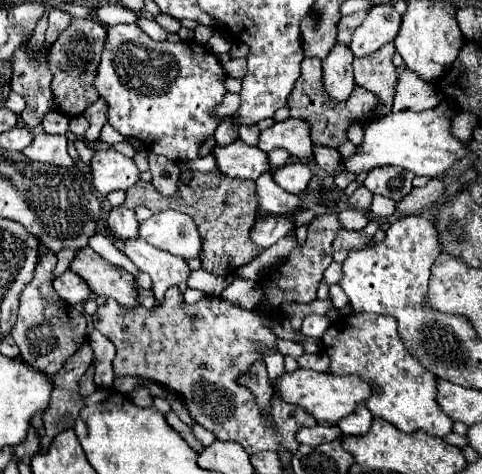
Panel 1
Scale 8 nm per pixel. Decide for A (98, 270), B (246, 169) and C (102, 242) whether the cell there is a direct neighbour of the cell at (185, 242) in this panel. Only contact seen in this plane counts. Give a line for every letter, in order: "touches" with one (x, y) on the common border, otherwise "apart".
A: apart
B: apart
C: apart

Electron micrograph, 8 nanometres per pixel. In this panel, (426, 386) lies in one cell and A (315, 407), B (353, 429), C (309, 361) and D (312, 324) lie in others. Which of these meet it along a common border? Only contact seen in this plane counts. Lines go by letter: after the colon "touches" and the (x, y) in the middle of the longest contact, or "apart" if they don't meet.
A: touches (359, 377)
B: touches (368, 409)
C: touches (328, 359)
D: touches (324, 329)

